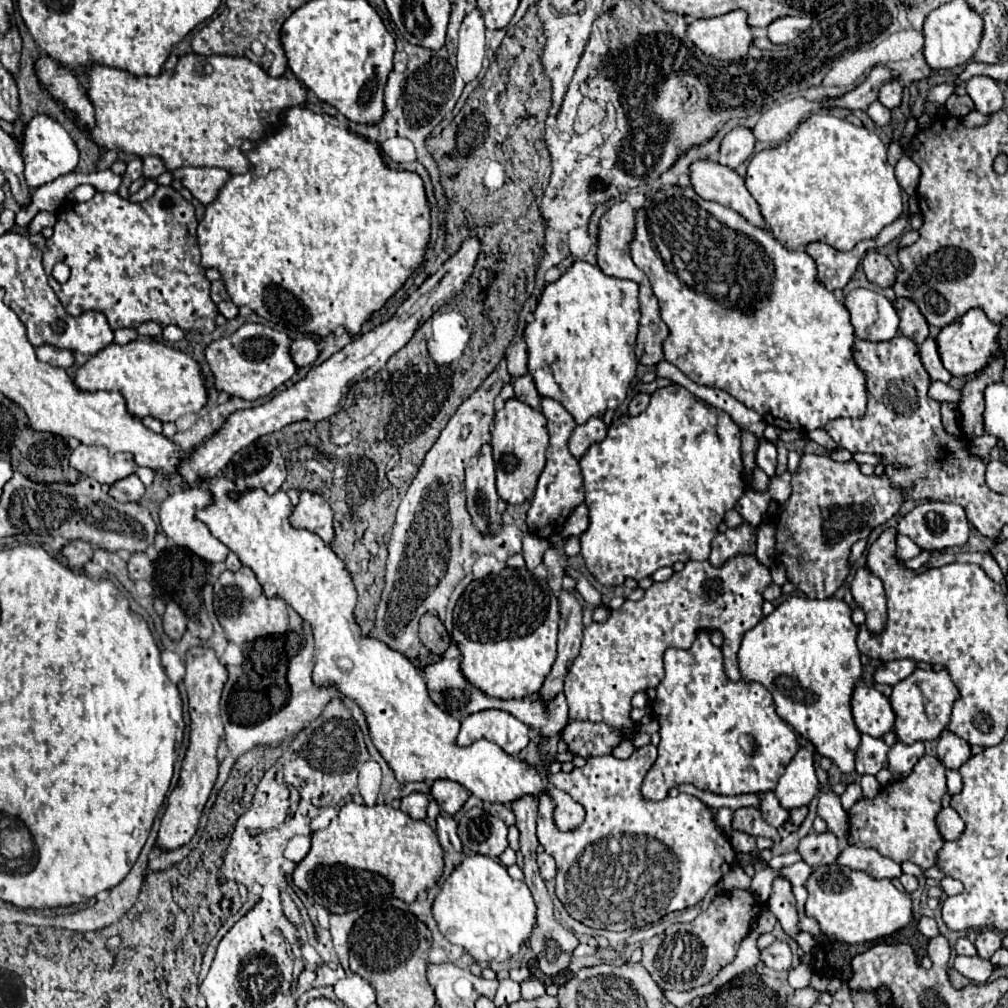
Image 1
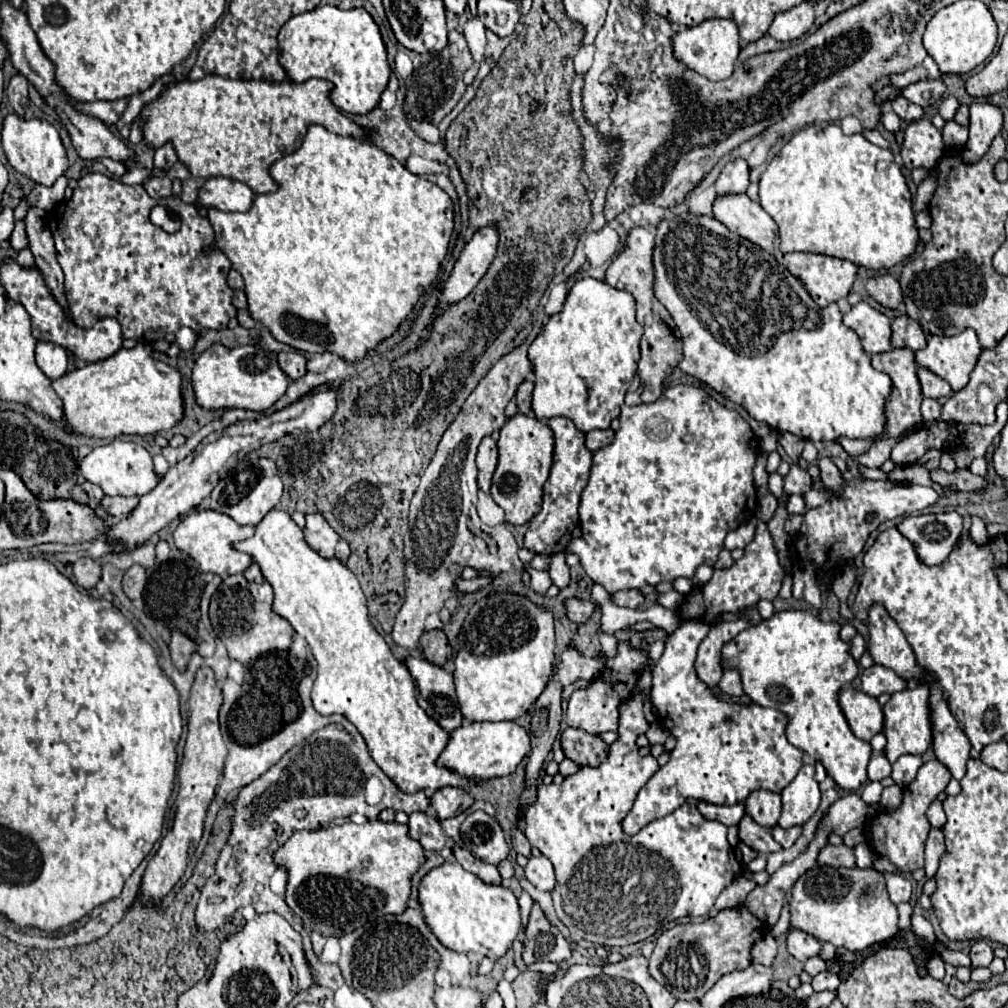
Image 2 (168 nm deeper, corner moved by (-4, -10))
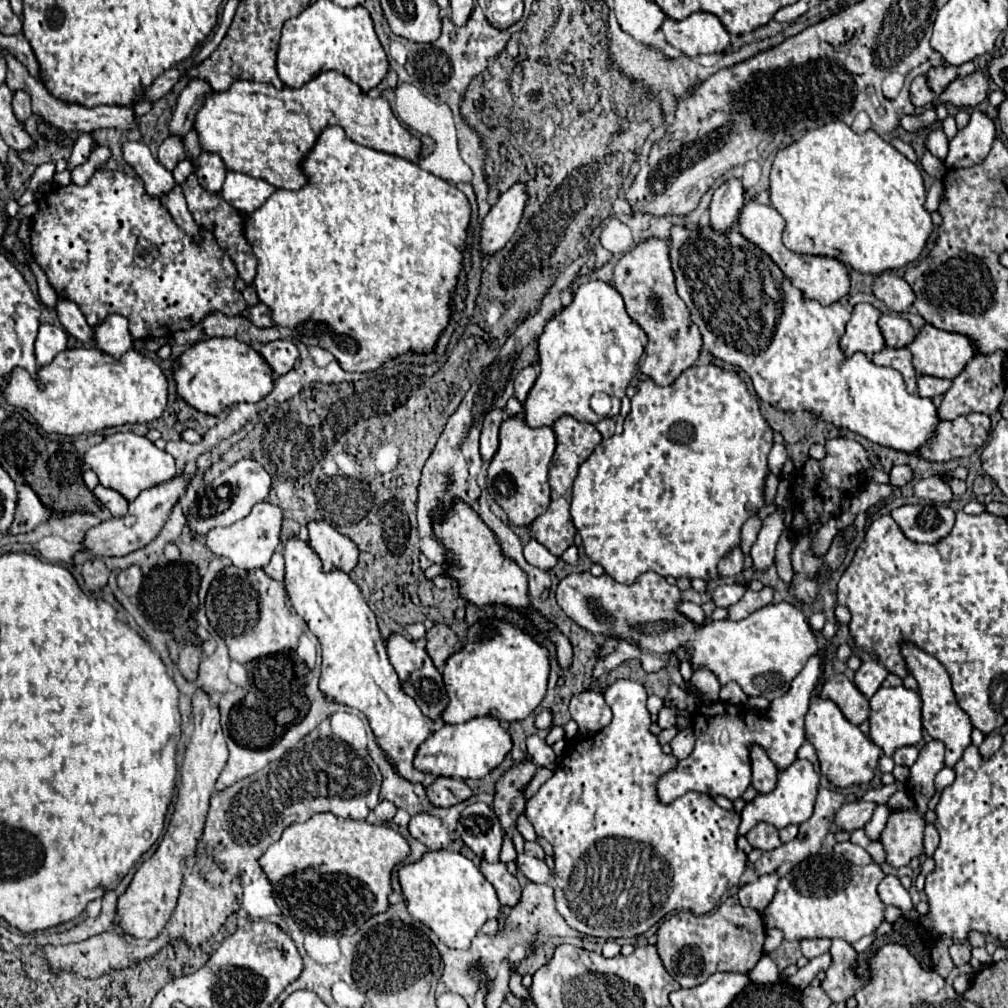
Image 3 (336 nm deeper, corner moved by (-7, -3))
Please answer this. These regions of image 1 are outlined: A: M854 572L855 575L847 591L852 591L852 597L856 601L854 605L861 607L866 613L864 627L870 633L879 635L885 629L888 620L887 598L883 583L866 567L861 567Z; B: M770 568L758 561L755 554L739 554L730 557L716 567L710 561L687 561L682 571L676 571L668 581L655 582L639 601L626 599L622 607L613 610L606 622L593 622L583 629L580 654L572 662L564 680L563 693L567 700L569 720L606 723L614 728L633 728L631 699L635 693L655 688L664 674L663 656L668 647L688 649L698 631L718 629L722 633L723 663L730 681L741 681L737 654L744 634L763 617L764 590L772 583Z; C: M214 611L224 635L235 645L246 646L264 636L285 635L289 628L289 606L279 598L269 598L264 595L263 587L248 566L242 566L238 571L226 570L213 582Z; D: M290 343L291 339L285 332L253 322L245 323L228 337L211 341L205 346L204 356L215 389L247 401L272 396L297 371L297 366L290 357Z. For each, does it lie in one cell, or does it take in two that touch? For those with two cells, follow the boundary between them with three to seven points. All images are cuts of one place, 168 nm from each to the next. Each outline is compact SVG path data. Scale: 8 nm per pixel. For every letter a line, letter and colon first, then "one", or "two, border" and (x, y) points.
A: one
B: one
C: one
D: one

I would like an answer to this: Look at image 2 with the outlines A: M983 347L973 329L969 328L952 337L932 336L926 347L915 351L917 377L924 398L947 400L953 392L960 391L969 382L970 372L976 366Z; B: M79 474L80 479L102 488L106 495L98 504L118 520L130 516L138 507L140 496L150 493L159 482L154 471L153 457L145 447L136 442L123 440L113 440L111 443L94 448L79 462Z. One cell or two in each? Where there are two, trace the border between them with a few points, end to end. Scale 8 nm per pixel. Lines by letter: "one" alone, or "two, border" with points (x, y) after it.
A: two, border (917, 366), (925, 366), (937, 374), (953, 391)
B: two, border (106, 495), (136, 494), (139, 496)

